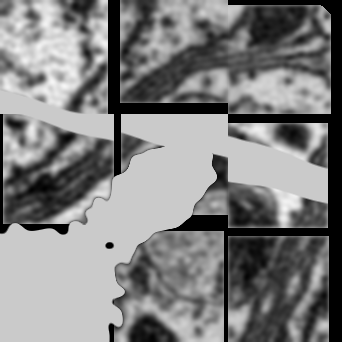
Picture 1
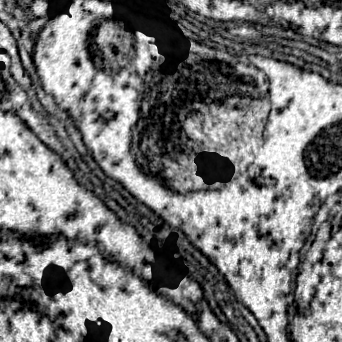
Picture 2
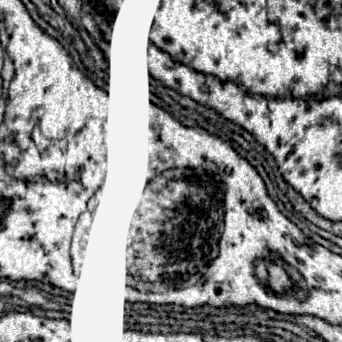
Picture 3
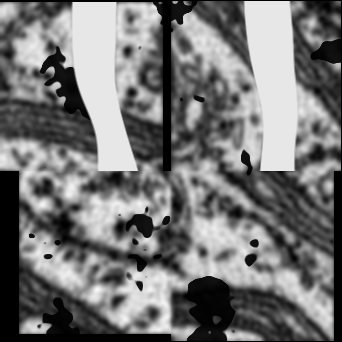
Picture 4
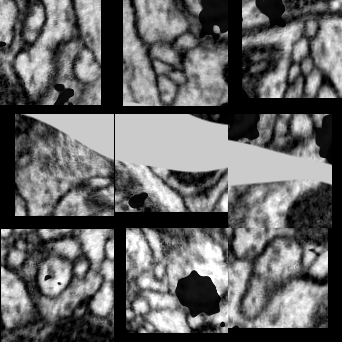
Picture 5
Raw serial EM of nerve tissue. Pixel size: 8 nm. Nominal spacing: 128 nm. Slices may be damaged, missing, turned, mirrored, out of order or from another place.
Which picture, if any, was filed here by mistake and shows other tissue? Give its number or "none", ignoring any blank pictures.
5

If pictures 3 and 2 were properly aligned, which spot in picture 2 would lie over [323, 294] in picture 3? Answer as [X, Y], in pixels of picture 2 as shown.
[67, 27]

